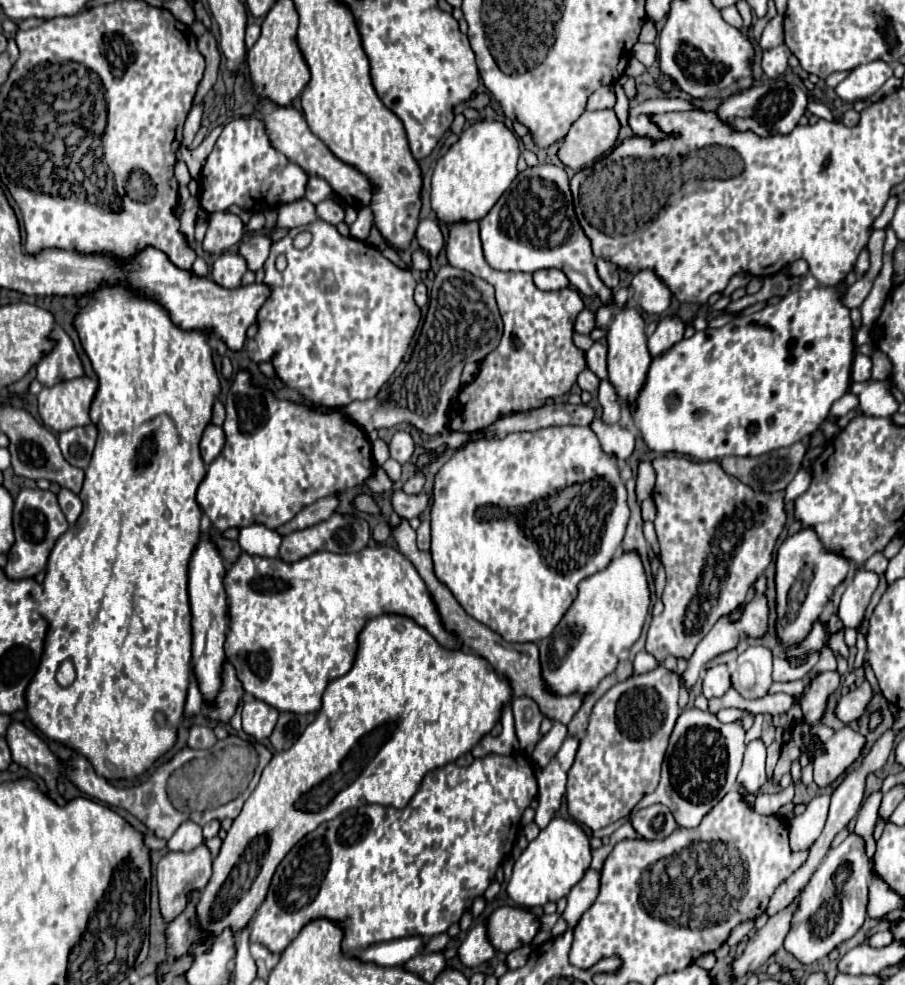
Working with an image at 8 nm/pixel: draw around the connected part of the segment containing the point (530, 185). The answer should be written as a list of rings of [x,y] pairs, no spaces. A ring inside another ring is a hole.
[[[538,164],[520,172],[494,208],[480,220],[480,238],[484,258],[496,270],[532,274],[542,268],[558,268],[584,296],[600,296],[604,304],[612,302],[612,290],[596,274],[590,240],[576,220],[568,176],[560,166]]]

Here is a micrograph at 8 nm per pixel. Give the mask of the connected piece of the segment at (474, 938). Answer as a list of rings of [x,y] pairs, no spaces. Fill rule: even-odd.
[[[476,924],[458,950],[462,964],[470,966],[470,968],[492,960],[494,954],[496,954],[496,950],[488,940],[488,926],[486,924]]]

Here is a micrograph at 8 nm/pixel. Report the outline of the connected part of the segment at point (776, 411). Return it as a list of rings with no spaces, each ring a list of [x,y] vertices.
[[[818,286],[810,292],[792,290],[790,294],[786,294],[778,302],[768,304],[760,312],[754,312],[748,316],[738,316],[720,328],[708,328],[704,332],[696,332],[692,338],[682,338],[670,350],[652,358],[646,382],[640,388],[638,396],[634,398],[634,408],[630,410],[630,414],[632,414],[634,426],[640,430],[642,438],[644,438],[646,446],[660,454],[676,452],[676,454],[686,454],[696,460],[720,460],[726,456],[760,456],[770,450],[792,446],[794,442],[812,434],[828,418],[830,406],[848,392],[852,358],[854,358],[854,332],[852,332],[852,322],[850,322],[850,310],[846,306],[842,306],[842,302],[838,300],[838,292],[834,288],[822,288],[822,286]]]

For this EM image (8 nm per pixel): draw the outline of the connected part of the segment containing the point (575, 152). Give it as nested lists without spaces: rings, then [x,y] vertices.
[[[614,110],[584,112],[568,130],[558,148],[558,158],[564,166],[580,170],[606,156],[618,138],[618,118]]]

